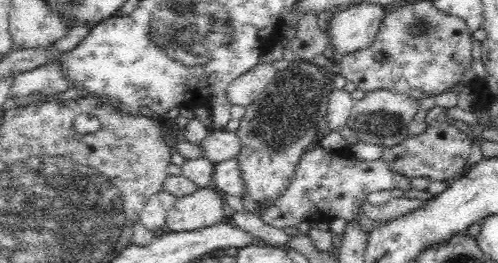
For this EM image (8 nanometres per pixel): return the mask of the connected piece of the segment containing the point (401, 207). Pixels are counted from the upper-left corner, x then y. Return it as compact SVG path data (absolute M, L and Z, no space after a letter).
M407 196L404 197L392 197L387 203L382 206L376 206L370 204L370 201L364 201L357 212L363 214L366 218L373 220L375 223L381 223L382 221L389 221L393 218L405 215L413 210L423 207L426 202L420 199L410 199Z

